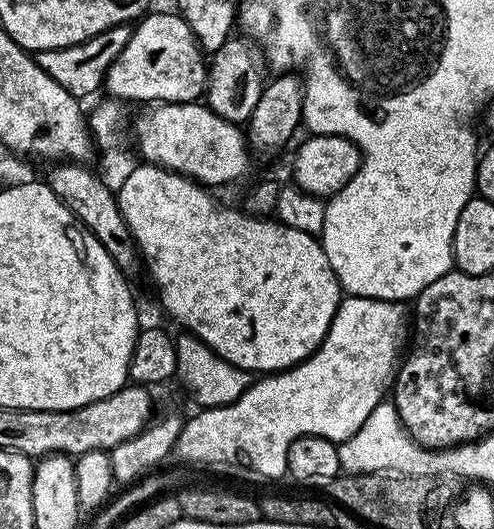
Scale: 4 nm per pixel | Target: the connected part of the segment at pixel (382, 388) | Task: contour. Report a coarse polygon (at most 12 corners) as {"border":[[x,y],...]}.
{"border":[[345,296],[302,363],[185,420],[175,456],[288,473],[389,396],[398,301]]}

